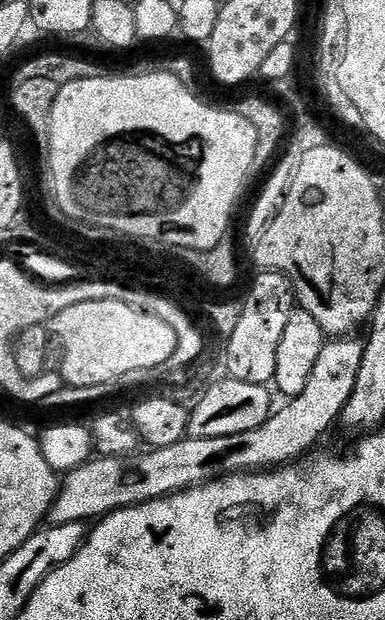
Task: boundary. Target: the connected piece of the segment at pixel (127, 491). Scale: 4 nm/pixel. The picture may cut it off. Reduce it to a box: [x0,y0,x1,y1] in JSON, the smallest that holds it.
[50,338,365,523]

